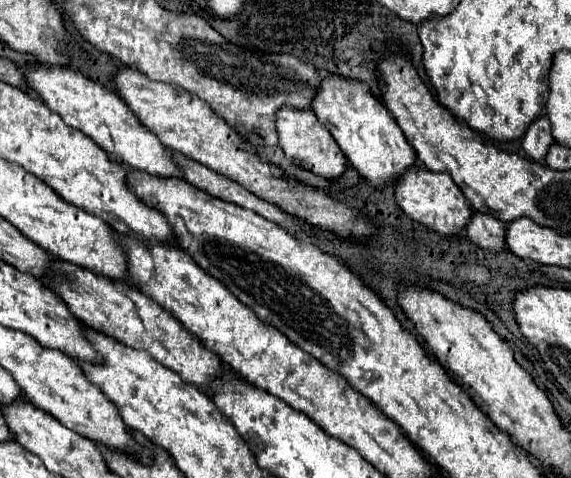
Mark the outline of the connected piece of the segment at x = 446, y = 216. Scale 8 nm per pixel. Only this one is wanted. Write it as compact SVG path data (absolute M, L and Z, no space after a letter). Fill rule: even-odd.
M417 166L413 170L409 170L405 174L405 178L397 180L395 200L407 218L425 224L425 226L429 226L431 232L437 232L451 240L457 240L457 234L467 226L467 220L473 216L473 208L469 206L463 192L459 192L459 188L453 184L451 176L421 170Z

